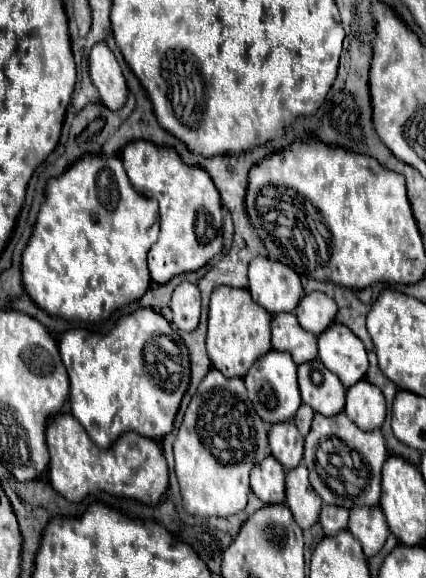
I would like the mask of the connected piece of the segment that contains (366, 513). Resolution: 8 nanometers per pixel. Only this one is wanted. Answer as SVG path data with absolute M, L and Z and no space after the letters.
M378 505L352 509L348 529L362 543L366 557L374 557L382 549L388 535L388 525Z

